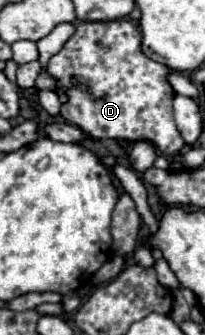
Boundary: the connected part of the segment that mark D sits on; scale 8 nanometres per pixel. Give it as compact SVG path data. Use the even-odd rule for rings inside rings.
M110 20L110 22L78 22L76 34L64 44L64 48L54 54L46 66L48 74L56 78L56 88L64 88L68 100L62 104L62 118L82 130L86 130L96 140L128 140L152 142L158 152L166 156L176 156L186 144L174 124L172 100L174 90L168 82L168 74L172 72L168 66L146 58L142 52L142 34L136 24L130 20Z

